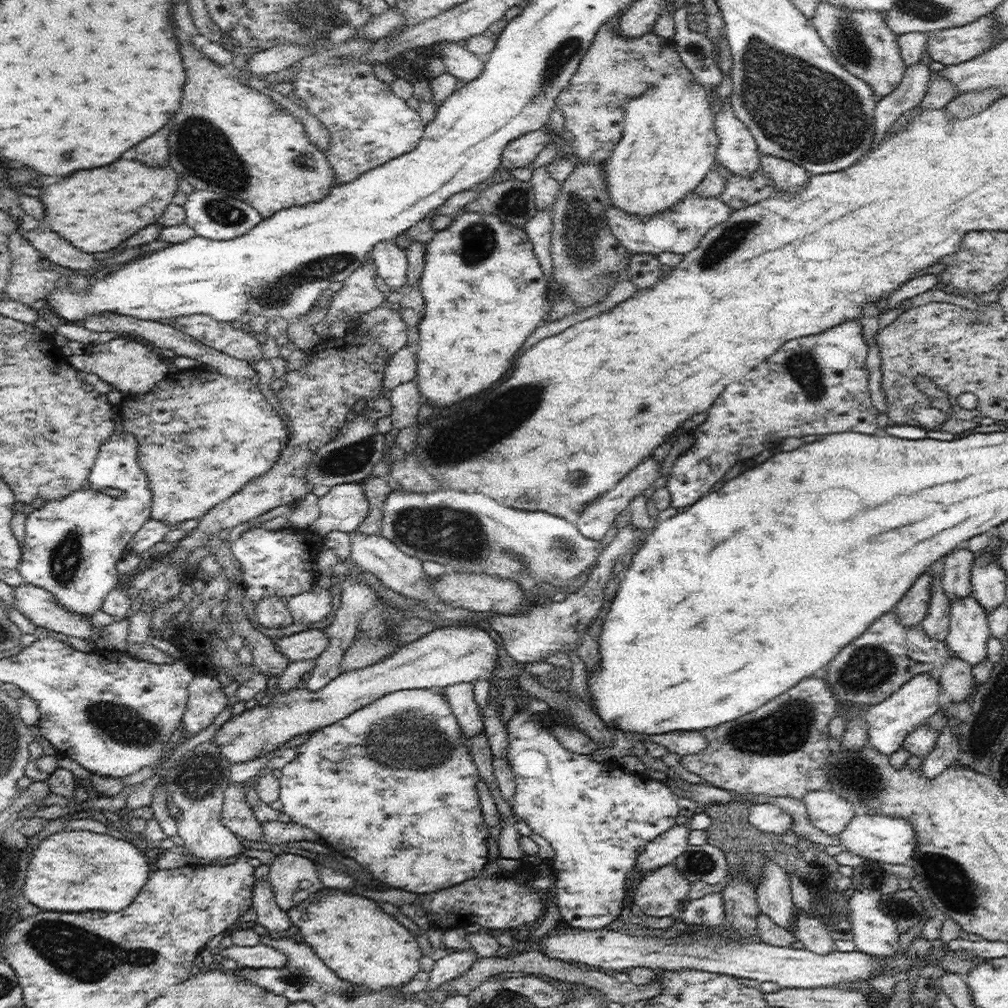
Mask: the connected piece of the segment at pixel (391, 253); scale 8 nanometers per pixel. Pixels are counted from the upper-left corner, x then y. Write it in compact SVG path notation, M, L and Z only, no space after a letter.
M395 240L379 242L371 250L370 256L376 265L377 276L384 279L392 291L407 284L408 258Z

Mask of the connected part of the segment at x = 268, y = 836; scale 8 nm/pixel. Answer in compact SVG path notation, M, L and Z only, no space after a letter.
M276 819L273 821L266 821L261 823L264 836L261 838L262 842L268 844L281 844L292 841L321 841L320 836L314 829L308 828L303 824L296 824L294 821L288 823L281 822Z

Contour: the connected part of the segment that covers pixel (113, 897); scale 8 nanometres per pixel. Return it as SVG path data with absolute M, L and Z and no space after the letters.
M56 832L34 850L28 864L24 896L36 906L56 912L120 912L130 906L150 878L150 867L143 853L129 840L106 833Z

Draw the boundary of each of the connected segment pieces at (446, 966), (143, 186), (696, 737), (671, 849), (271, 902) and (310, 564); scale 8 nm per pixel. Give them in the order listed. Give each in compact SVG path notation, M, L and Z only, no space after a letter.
M462 950L460 952L450 952L445 958L438 960L429 969L428 987L426 991L435 991L443 983L463 976L476 960L473 950Z
M116 160L110 166L94 168L94 170L78 170L70 178L64 178L64 182L56 182L52 186L44 188L44 194L40 200L46 208L46 220L48 226L58 232L64 240L72 242L76 248L84 252L106 252L114 248L116 244L128 240L132 234L142 230L144 226L150 226L162 218L172 202L174 194L178 191L180 175L171 167L146 168L144 164L138 164L138 160Z
M700 730L676 731L656 734L650 738L651 743L665 746L668 751L680 756L694 754L704 750L708 741Z
M680 820L668 831L651 840L637 856L637 870L644 874L652 869L673 864L689 845L689 831L684 820Z
M268 877L255 882L253 886L251 916L258 922L259 927L264 927L268 935L276 940L282 940L284 933L292 925L286 911L275 901L274 889Z
M260 527L249 529L232 542L232 554L240 563L245 593L254 604L264 597L278 595L288 601L292 596L308 592L319 578L317 558L323 538L308 530L291 527L275 532Z

